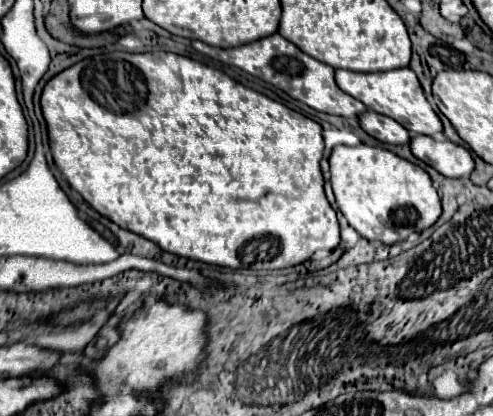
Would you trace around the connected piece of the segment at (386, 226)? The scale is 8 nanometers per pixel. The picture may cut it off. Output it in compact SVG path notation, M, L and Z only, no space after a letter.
M334 146L328 162L338 210L366 240L378 240L382 244L406 240L408 234L430 228L442 214L440 198L430 176L420 166L380 146Z

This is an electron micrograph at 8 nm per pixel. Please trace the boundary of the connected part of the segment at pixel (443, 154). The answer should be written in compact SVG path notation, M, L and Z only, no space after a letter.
M412 136L410 138L412 154L424 164L432 166L448 178L470 176L474 170L472 154L450 140L434 140L430 136Z

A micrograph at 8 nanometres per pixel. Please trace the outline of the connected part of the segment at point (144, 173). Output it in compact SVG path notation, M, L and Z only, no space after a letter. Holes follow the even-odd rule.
M108 52L86 58L72 68L62 70L54 78L48 80L42 92L42 114L48 124L48 142L50 152L54 158L56 168L64 174L70 188L80 192L84 202L96 210L98 214L106 216L120 228L126 228L146 240L156 242L162 250L216 264L226 268L252 268L252 270L276 270L288 268L306 262L316 250L334 250L340 242L340 226L336 220L336 212L330 208L324 196L324 178L320 172L320 160L324 150L322 128L314 120L302 116L300 112L290 110L288 106L270 100L268 96L242 86L240 82L232 80L228 74L206 66L198 60L172 54L172 52L144 52L144 54L130 54L130 52ZM126 74L128 82L116 82Z

